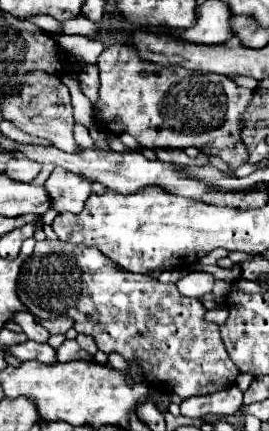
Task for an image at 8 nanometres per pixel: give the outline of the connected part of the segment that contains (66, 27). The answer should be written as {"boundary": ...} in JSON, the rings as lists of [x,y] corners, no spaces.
{"boundary":[[[76,16],[72,20],[66,20],[62,24],[62,30],[66,34],[80,34],[80,36],[90,36],[90,38],[96,38],[96,24],[94,22],[88,22],[86,18],[82,16]]]}

